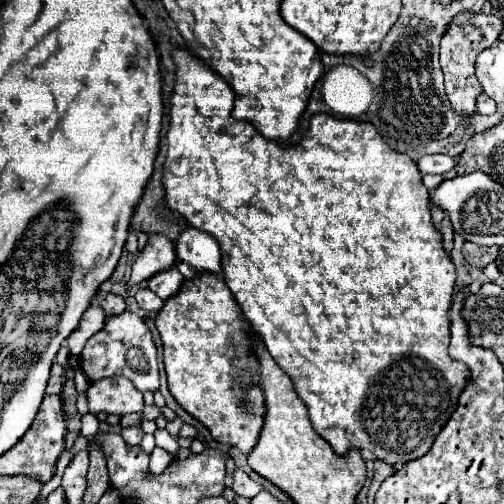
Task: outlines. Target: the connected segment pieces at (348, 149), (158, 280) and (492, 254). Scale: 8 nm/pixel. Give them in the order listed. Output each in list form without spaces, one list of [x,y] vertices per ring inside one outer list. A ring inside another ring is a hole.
[[[181,49],[173,51],[173,59],[177,65],[177,79],[169,111],[169,149],[167,161],[163,165],[163,187],[167,207],[183,215],[191,227],[211,233],[217,239],[223,255],[221,267],[227,287],[231,289],[245,319],[261,335],[271,357],[293,379],[299,399],[309,409],[313,429],[333,447],[333,451],[343,455],[349,447],[369,449],[377,455],[377,459],[389,465],[403,465],[411,459],[423,457],[431,449],[435,437],[439,435],[451,413],[457,409],[459,395],[469,385],[469,369],[465,367],[465,363],[453,361],[447,353],[455,265],[443,247],[441,231],[431,219],[429,191],[423,185],[423,177],[415,161],[411,161],[407,155],[393,151],[369,121],[341,119],[325,113],[319,113],[311,119],[311,127],[299,145],[291,147],[269,141],[261,133],[257,133],[253,123],[237,121],[231,117],[235,93],[217,73],[213,73],[205,63]],[[409,433],[413,433],[415,439],[409,439]]]
[[[171,267],[169,271],[159,271],[157,275],[153,275],[153,279],[147,281],[147,287],[155,291],[155,295],[159,295],[163,301],[169,299],[169,295],[175,295],[177,289],[183,283],[183,275]]]
[[[465,243],[463,245],[463,253],[467,263],[471,263],[473,267],[487,267],[489,263],[495,261],[499,247],[481,247],[481,245],[473,245],[473,243]]]

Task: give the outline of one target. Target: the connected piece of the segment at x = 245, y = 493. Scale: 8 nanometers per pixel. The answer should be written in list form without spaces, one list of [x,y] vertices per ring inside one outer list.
[[[237,469],[235,471],[235,481],[233,481],[233,491],[237,493],[237,495],[241,495],[241,497],[249,497],[249,499],[253,499],[253,495],[257,495],[259,491],[261,491],[263,487],[259,485],[259,483],[255,483],[245,471],[241,471],[241,469]]]

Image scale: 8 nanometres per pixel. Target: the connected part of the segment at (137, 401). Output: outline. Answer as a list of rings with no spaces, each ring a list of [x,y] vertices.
[[[113,377],[113,379],[101,379],[97,383],[91,383],[87,391],[89,411],[91,413],[141,413],[143,411],[143,393],[129,383],[129,379]]]

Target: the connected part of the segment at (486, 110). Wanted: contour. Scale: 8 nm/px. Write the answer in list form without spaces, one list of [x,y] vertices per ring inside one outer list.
[[[481,93],[481,95],[479,95],[477,103],[479,103],[477,111],[479,111],[479,113],[483,113],[483,115],[491,115],[491,113],[495,113],[495,111],[497,111],[497,105],[495,105],[495,103],[493,103],[493,99],[489,99],[485,93]]]

